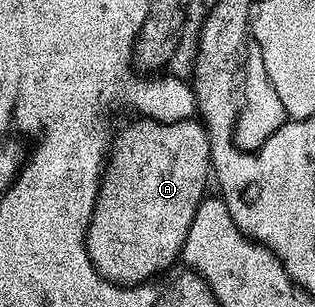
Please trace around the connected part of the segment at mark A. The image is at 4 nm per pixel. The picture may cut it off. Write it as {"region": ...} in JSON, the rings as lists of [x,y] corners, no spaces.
{"region":[[[137,120],[122,134],[122,143],[113,147],[112,153],[106,163],[106,173],[102,179],[102,187],[98,192],[98,203],[94,209],[94,218],[90,221],[89,232],[86,234],[86,251],[96,268],[96,272],[104,280],[108,280],[114,286],[123,288],[128,286],[141,286],[149,283],[156,274],[162,274],[175,261],[181,259],[182,249],[188,236],[188,228],[192,228],[192,220],[198,211],[198,205],[202,203],[207,193],[206,181],[211,181],[212,167],[210,165],[210,141],[206,135],[207,127],[198,120],[184,122],[151,122],[149,120]]]}

